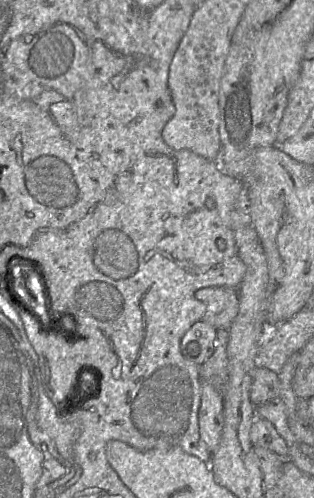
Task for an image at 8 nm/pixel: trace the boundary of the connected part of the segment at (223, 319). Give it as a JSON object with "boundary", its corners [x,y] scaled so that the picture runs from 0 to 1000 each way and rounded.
{"boundary":[[[653,576],[621,594],[650,606],[659,622],[643,643],[691,661],[729,661],[761,629],[761,580],[736,576]]]}

